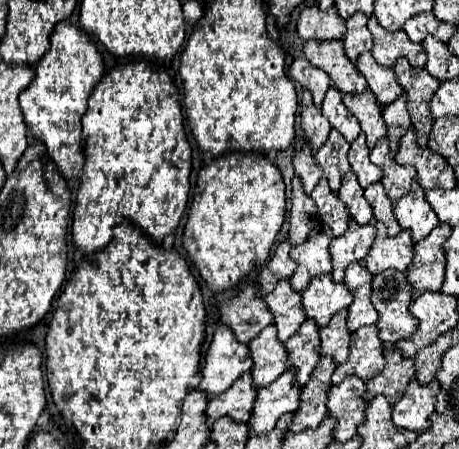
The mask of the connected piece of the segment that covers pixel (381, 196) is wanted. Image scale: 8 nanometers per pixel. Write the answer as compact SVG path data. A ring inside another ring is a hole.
M376 182L374 186L368 186L364 190L364 198L370 202L370 206L374 210L374 220L386 224L388 236L396 236L400 232L400 226L398 226L398 222L394 222L392 204L390 204L390 198L386 198L386 190L382 190L382 184Z

